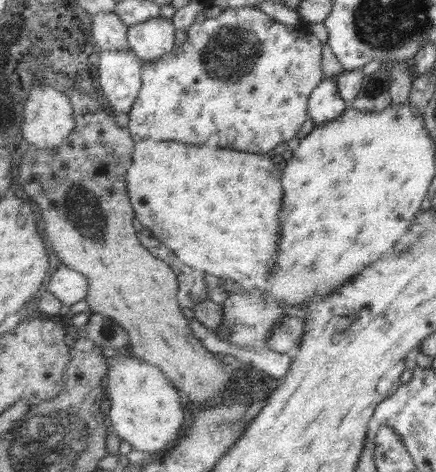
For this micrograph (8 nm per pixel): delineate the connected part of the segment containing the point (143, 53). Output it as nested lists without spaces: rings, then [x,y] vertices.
[[[151,18],[129,27],[129,45],[143,62],[157,61],[176,50],[176,29],[172,19]]]

